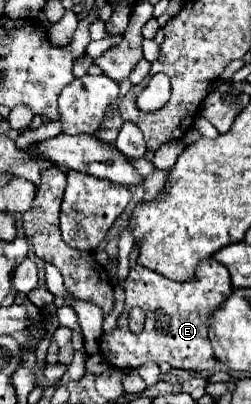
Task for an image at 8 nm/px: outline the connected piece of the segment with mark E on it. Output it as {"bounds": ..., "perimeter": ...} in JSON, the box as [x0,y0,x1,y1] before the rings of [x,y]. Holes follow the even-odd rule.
{"bounds":[100,250,232,372],"perimeter":[[[138,250],[130,252],[130,274],[124,286],[126,308],[118,318],[112,332],[104,332],[100,338],[100,354],[108,364],[116,368],[138,368],[144,362],[168,362],[172,368],[188,372],[212,372],[216,358],[208,340],[208,318],[210,314],[228,298],[232,292],[232,282],[228,270],[214,258],[202,260],[196,266],[195,278],[190,282],[172,282],[136,262]],[[140,306],[146,312],[146,324],[142,334],[132,334],[128,330],[130,308]]]}

